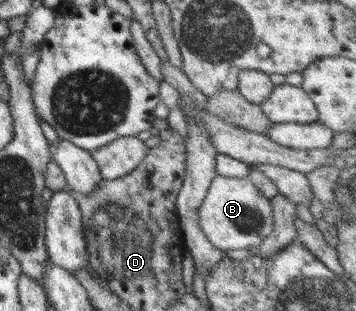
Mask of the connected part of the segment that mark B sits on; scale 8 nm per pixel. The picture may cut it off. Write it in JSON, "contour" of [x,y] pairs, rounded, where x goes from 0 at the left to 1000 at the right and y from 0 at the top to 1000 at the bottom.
{"contour":[[[604,563],[593,582],[576,643],[553,672],[553,714],[576,765],[615,804],[694,797],[719,807],[733,775],[750,765],[767,730],[767,669],[758,643],[716,601],[699,572]]]}

